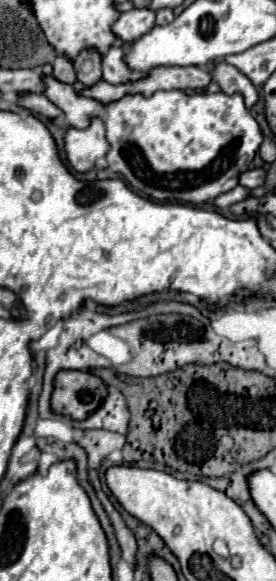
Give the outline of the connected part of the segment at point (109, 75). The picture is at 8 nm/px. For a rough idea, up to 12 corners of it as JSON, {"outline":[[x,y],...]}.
{"outline":[[112,46],[102,58],[102,78],[110,84],[138,80],[122,64],[122,48]]}

